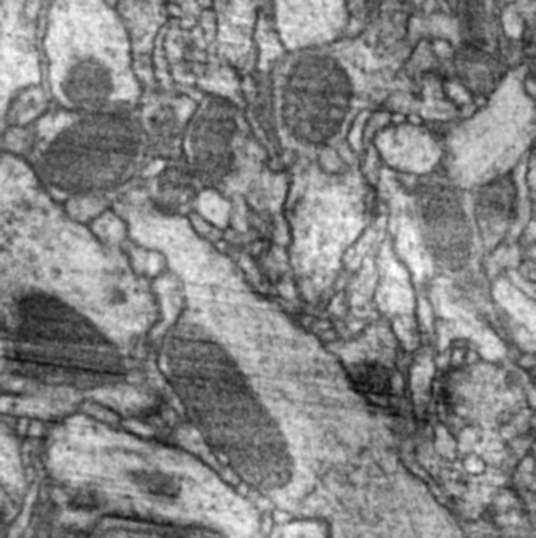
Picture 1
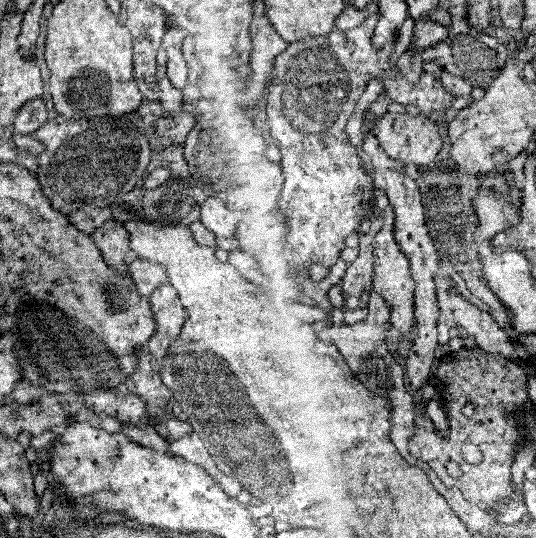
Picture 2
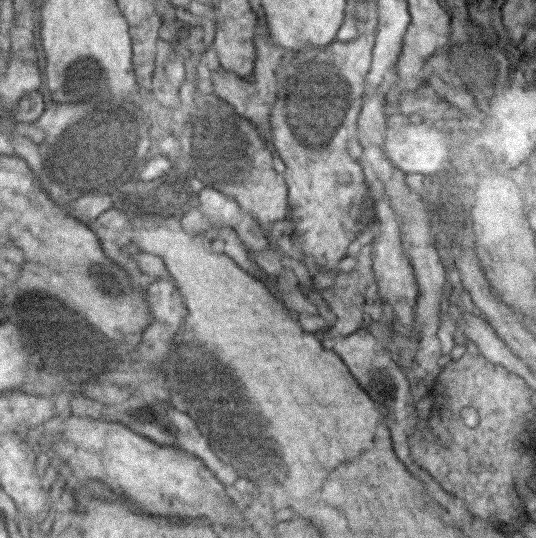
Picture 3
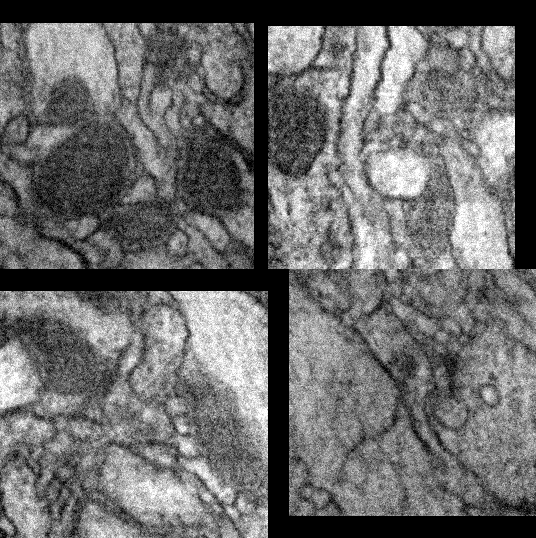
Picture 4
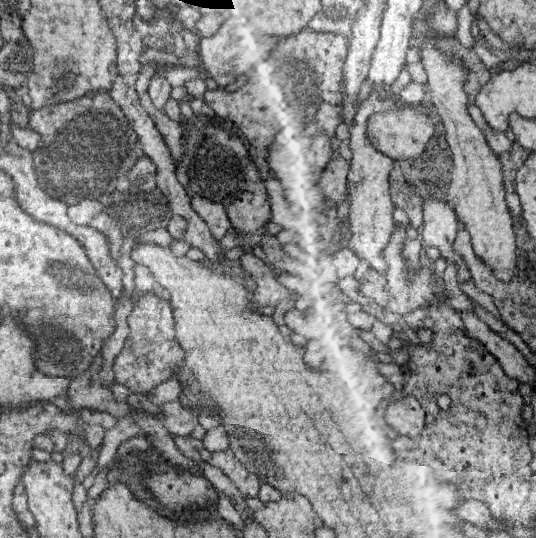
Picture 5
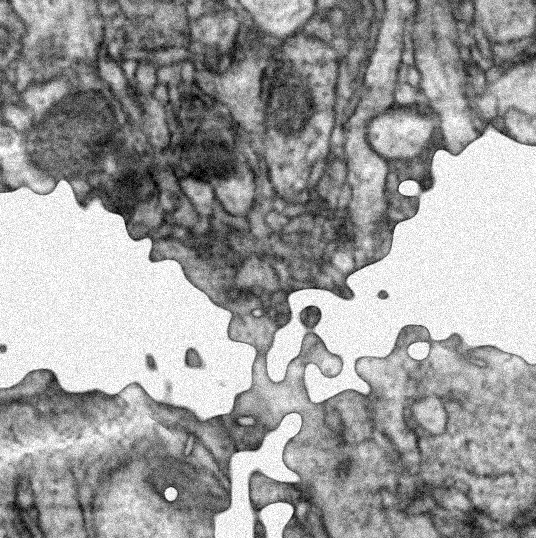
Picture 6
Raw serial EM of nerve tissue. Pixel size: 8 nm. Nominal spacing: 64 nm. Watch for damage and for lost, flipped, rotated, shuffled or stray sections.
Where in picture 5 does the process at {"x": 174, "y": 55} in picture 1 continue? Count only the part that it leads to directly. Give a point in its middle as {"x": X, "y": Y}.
{"x": 159, "y": 89}

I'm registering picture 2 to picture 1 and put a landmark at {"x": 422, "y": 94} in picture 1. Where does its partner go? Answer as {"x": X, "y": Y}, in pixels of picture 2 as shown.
{"x": 420, "y": 84}

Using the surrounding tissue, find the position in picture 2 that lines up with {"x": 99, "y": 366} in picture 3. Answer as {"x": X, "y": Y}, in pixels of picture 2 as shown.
{"x": 101, "y": 376}

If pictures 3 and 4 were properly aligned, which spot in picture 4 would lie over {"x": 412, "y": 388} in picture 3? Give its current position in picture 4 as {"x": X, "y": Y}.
{"x": 432, "y": 366}

